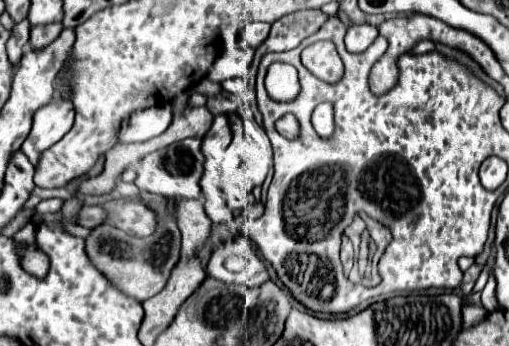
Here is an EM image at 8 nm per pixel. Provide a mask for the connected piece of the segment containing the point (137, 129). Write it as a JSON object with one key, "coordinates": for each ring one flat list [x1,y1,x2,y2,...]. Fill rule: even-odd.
{"coordinates":[[154,106,150,110,138,110,118,130,118,142,144,142,160,136,172,120,170,106]]}

